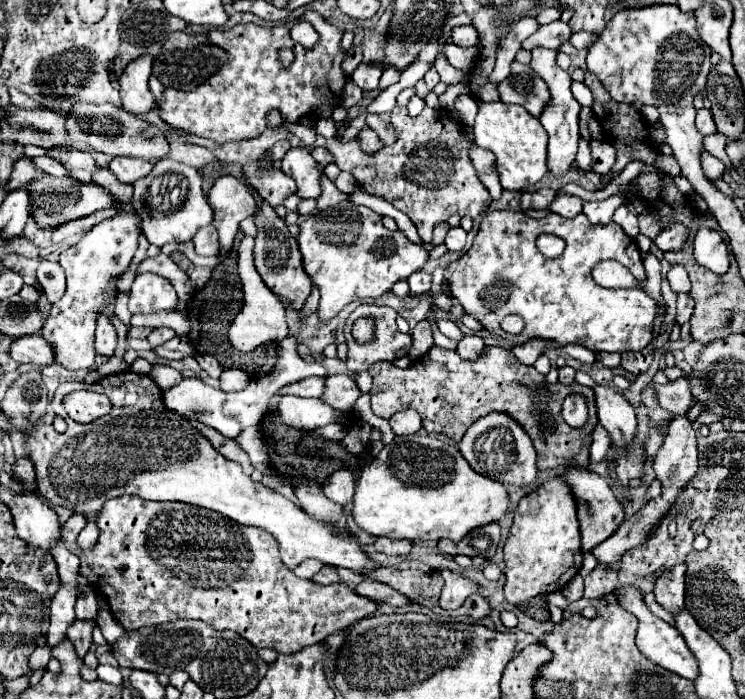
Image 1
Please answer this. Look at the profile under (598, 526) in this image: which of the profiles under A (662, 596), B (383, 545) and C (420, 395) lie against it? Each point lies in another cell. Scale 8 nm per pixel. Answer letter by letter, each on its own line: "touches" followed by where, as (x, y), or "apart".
A: apart
B: apart
C: touches (576, 465)

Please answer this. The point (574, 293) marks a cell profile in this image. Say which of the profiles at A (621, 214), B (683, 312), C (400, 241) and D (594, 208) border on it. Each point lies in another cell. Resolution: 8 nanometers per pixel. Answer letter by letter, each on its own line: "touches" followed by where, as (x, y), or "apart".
A: touches (623, 229)
B: apart
C: apart
D: touches (594, 222)

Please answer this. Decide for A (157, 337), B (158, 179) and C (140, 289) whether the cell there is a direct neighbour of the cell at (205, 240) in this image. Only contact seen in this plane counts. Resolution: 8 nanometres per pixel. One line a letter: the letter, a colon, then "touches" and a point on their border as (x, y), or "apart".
A: apart
B: touches (199, 229)
C: apart

